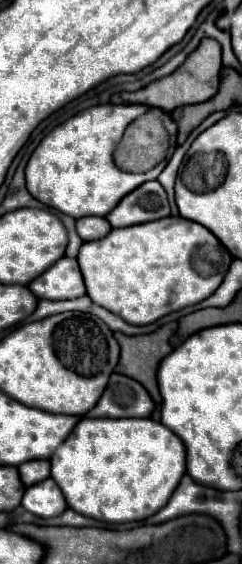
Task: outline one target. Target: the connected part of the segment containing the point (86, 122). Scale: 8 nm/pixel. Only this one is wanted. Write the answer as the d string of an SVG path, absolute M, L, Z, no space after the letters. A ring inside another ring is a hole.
M130 103L96 105L50 131L26 165L26 185L32 197L74 219L86 215L106 217L124 195L160 175L160 171L126 173L114 165L112 157L114 145L122 139L124 129L148 109L150 107Z

